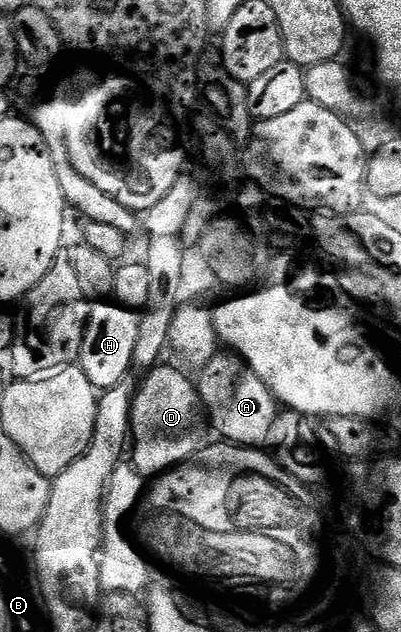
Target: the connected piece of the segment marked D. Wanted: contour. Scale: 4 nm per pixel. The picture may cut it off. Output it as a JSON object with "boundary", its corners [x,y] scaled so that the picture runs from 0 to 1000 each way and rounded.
{"boundary":[[[397,578],[392,582],[372,587],[372,592],[362,597],[367,598],[347,609],[342,623],[332,631],[332,642],[324,652],[324,677],[329,682],[329,715],[334,709],[334,725],[329,725],[329,734],[342,741],[344,748],[357,753],[372,753],[372,750],[384,750],[382,753],[401,753],[414,748],[416,744],[431,744],[439,737],[451,737],[459,731],[471,731],[486,718],[494,717],[499,707],[506,704],[504,699],[504,661],[509,668],[509,655],[499,647],[499,631],[494,628],[494,619],[489,616],[486,606],[481,603],[471,604],[449,587],[434,585],[431,578]]]}

